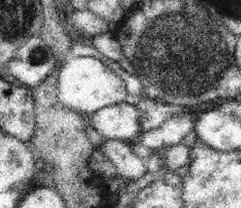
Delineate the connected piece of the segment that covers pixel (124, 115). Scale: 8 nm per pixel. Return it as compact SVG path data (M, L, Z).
M127 102L103 107L88 116L94 129L104 140L132 142L142 133L140 129L140 110Z

